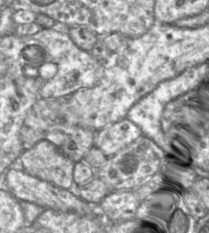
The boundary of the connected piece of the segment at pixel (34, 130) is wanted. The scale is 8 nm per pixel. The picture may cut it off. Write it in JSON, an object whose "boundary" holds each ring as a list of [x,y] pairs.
{"boundary":[[[38,99],[29,110],[20,129],[20,139],[24,151],[34,147],[39,141],[53,143],[65,156],[74,163],[83,161],[88,150],[94,146],[96,131],[67,123],[60,116],[60,105],[63,100]]]}

